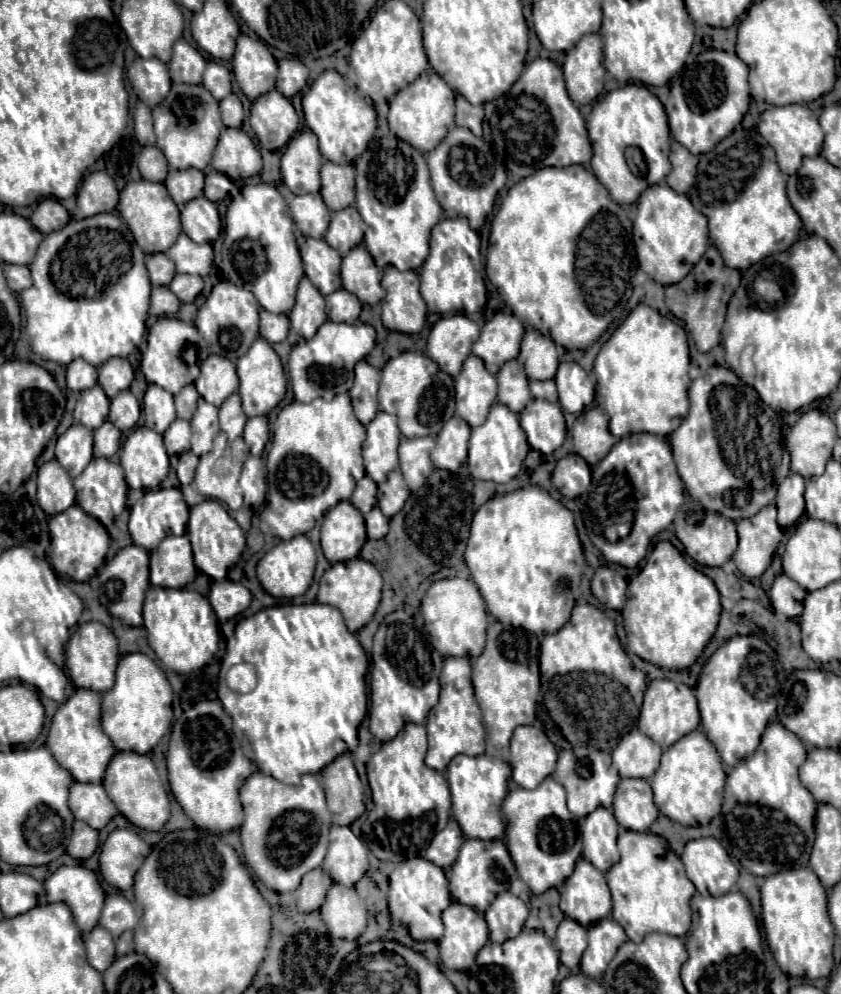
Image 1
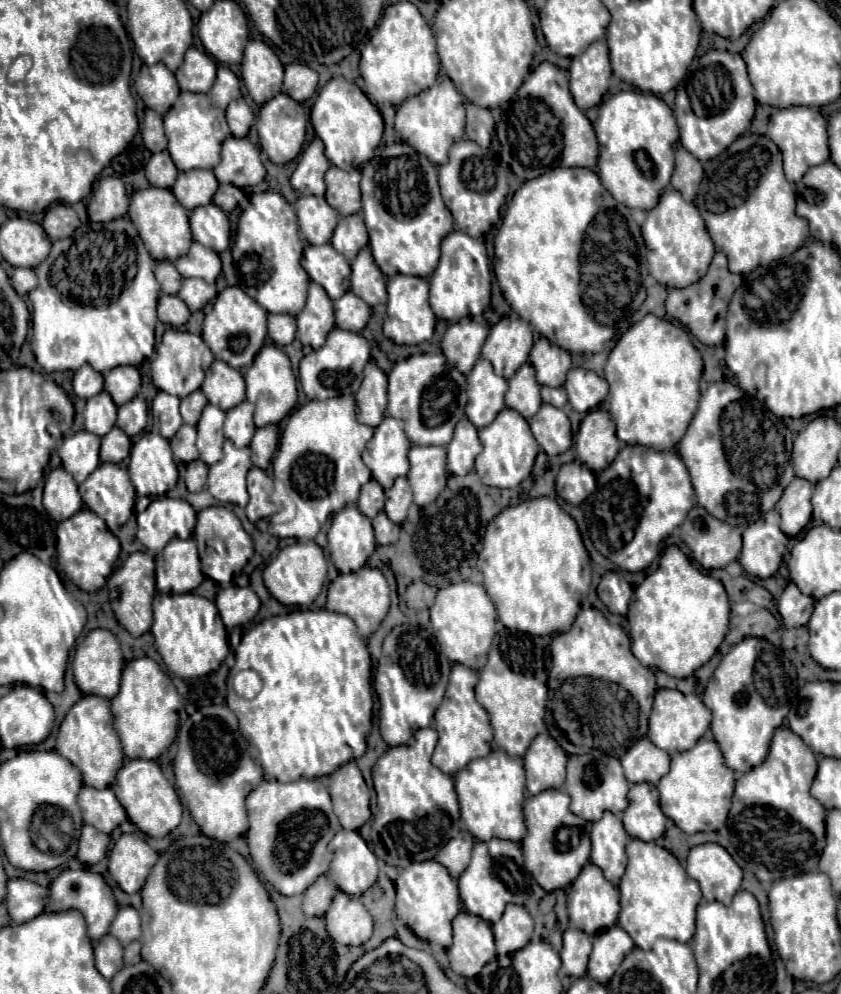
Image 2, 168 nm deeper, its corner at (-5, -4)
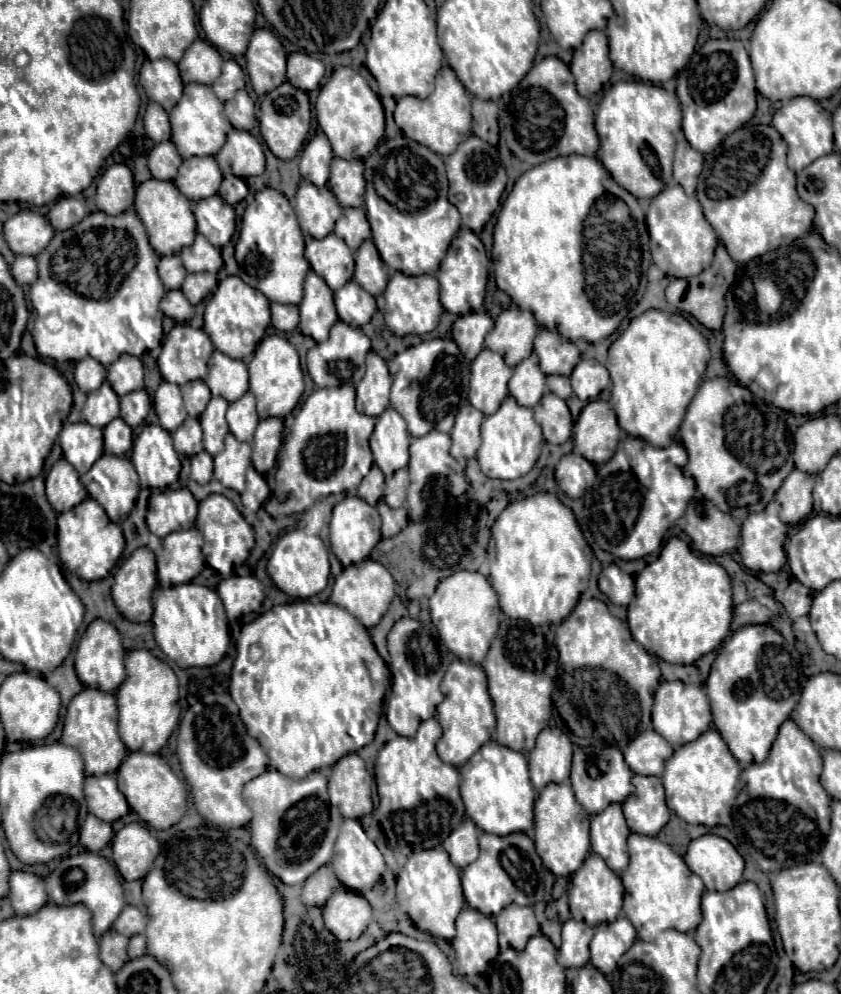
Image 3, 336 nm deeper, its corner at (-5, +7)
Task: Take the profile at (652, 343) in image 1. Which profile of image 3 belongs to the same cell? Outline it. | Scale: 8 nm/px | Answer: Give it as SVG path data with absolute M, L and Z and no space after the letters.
M649 309L643 315L635 317L623 335L609 349L609 375L613 381L611 403L617 413L619 427L625 429L631 437L639 437L653 447L667 447L673 443L675 433L685 417L687 405L691 403L699 381L703 379L707 361L709 361L709 345L705 337L681 315Z

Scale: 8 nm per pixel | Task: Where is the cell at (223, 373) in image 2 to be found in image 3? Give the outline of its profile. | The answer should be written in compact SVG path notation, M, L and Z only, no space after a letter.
M215 351L209 361L209 377L205 379L205 383L215 397L223 397L233 403L249 391L247 367L243 361Z

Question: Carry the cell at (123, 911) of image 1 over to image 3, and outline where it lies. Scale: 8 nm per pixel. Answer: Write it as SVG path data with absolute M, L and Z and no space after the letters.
M127 905L123 909L123 913L117 917L113 929L117 933L123 933L125 937L133 937L133 935L139 935L141 931L145 931L145 923L147 923L147 917L133 905Z

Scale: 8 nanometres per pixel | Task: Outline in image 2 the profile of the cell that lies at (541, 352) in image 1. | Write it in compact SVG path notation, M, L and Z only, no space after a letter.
M539 338L533 344L533 350L529 354L529 362L537 370L537 382L543 386L559 388L563 386L565 374L571 368L571 354L557 344L549 342L547 338Z

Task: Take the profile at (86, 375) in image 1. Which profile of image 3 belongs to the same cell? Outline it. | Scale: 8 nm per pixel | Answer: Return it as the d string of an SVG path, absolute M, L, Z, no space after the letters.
M85 357L83 361L77 363L75 367L75 383L79 385L81 391L89 393L99 389L99 385L105 381L105 367L95 361L93 357Z

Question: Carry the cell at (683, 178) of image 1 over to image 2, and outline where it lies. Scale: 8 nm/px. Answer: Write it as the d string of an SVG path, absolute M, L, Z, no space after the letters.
M677 144L675 150L675 172L671 178L671 186L675 190L681 192L681 196L691 202L697 194L697 188L701 184L703 178L703 166L701 162L691 156L691 152L687 152L681 144Z

